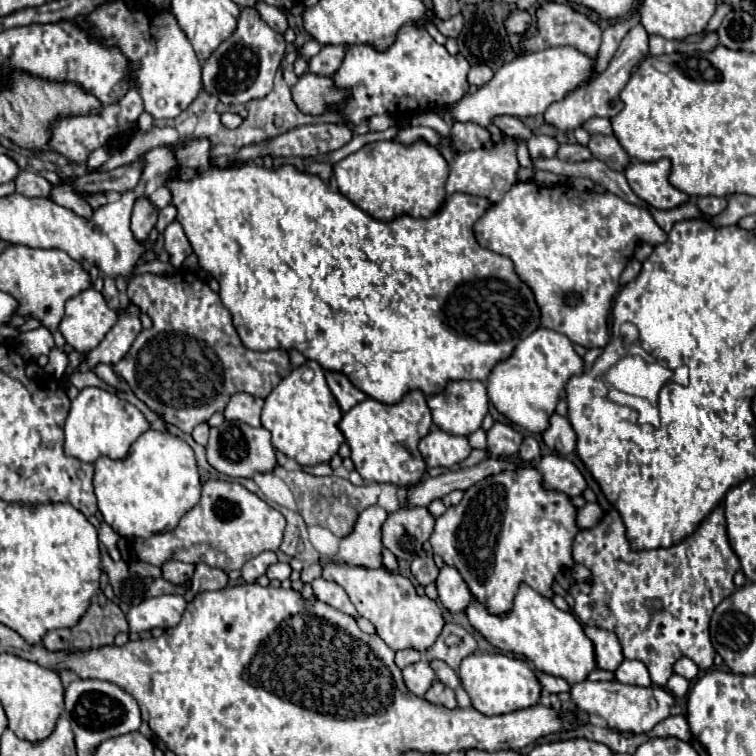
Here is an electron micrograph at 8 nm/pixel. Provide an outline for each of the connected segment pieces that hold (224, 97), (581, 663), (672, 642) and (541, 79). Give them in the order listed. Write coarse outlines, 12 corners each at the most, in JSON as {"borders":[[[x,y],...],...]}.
{"borders":[[[246,7],[204,63],[204,89],[226,105],[272,91],[280,33]],[[520,585],[514,609],[468,621],[498,649],[568,683],[596,669],[572,613]],[[718,505],[634,551],[614,509],[574,539],[584,625],[664,687],[710,669],[710,617],[740,561]],[[574,47],[504,63],[474,93],[446,105],[446,123],[490,127],[530,117],[592,75]]]}

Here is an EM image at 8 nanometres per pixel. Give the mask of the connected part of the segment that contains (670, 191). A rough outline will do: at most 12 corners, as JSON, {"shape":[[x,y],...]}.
{"shape":[[634,161],[624,171],[632,191],[668,211],[690,199],[668,181],[670,161]]}

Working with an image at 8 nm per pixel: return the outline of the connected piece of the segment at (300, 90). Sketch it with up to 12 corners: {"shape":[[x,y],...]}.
{"shape":[[304,73],[292,87],[302,113],[320,115],[346,97],[332,77]]}

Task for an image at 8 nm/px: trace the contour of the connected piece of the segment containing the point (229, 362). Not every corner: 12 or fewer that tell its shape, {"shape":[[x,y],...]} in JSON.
{"shape":[[196,273],[136,275],[148,313],[114,365],[184,433],[266,399],[286,351],[250,351]]}

